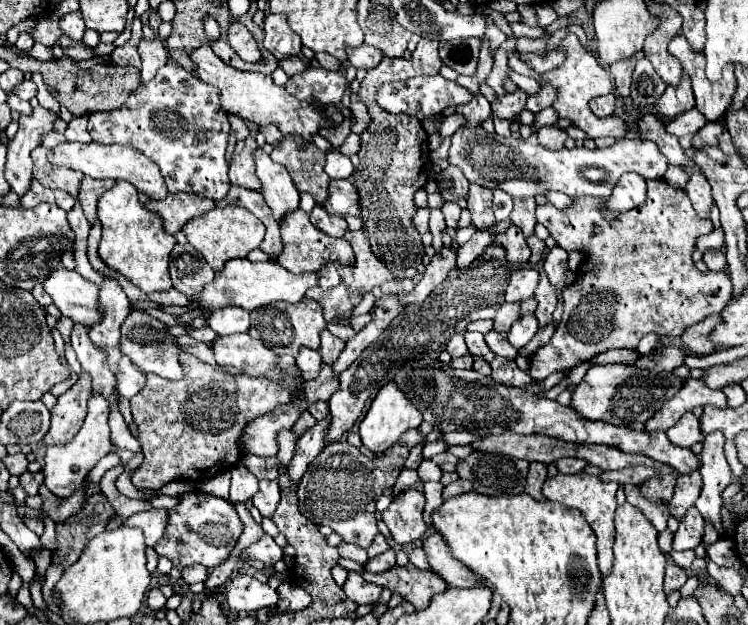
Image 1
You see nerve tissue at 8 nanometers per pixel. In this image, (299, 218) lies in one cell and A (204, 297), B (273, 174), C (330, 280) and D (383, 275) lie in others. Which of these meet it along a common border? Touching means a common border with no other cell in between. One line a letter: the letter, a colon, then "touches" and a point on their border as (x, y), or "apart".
A: touches (290, 270)
B: touches (288, 213)
C: touches (325, 263)
D: touches (353, 253)

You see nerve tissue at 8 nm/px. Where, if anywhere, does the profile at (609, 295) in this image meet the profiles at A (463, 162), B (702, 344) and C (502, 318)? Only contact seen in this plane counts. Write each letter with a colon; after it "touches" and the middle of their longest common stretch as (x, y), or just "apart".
A: touches (586, 195)
B: touches (698, 322)
C: apart

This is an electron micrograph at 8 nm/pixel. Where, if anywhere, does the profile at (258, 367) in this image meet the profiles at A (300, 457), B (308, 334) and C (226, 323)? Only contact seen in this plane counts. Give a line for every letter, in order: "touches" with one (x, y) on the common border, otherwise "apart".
A: apart
B: touches (262, 343)
C: touches (234, 333)

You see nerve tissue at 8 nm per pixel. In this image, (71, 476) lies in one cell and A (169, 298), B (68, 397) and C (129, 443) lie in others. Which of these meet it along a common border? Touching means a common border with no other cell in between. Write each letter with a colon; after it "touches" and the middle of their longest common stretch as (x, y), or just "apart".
A: apart
B: touches (78, 429)
C: touches (109, 427)

